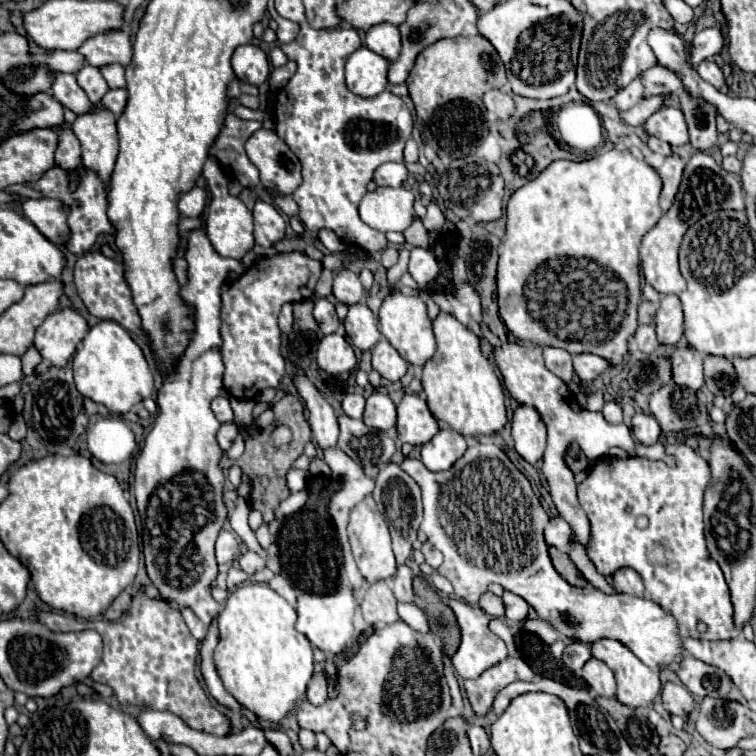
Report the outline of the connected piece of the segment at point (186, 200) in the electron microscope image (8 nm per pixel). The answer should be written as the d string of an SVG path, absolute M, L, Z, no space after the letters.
M193 188L191 192L185 192L181 194L181 200L179 200L179 210L181 210L181 216L189 216L189 218L199 218L203 214L203 196L205 190L203 188Z

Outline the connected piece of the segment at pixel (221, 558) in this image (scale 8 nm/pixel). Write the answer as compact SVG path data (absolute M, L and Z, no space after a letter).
M221 530L219 538L217 538L217 546L215 546L215 554L217 554L217 562L219 564L229 564L237 558L241 550L241 542L237 540L237 536L229 530Z

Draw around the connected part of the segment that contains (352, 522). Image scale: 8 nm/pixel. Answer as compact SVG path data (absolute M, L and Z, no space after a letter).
M365 496L353 510L349 516L349 544L351 544L351 552L353 558L357 562L359 572L369 580L369 582L377 582L377 580L387 580L395 574L397 566L395 566L395 556L391 550L391 538L389 538L389 528L383 520L383 516L379 516L377 504L371 496Z

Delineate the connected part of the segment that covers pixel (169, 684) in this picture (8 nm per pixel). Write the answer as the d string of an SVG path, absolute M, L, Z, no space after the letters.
M139 592L133 598L129 612L115 620L77 620L57 612L41 612L37 618L53 632L75 632L75 630L97 630L105 642L105 660L96 666L90 677L95 682L107 684L115 690L117 700L127 706L149 706L153 710L167 710L179 716L189 728L225 736L229 734L229 720L211 706L205 690L195 678L195 660L199 642L191 636L183 616L173 610L161 598L147 598Z

